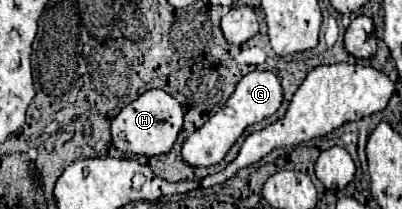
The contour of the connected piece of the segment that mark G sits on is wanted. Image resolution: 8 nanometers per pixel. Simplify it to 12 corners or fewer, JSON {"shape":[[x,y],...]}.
{"shape":[[249,72],[185,138],[193,168],[219,164],[247,126],[283,102],[273,72]]}

